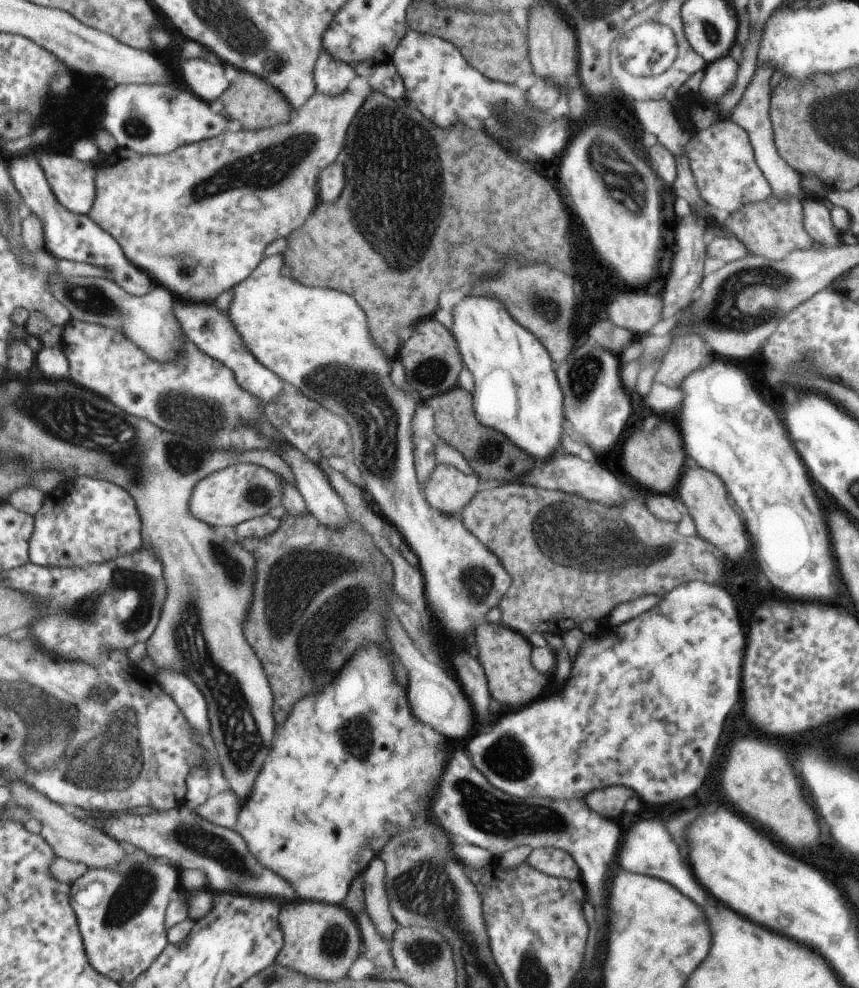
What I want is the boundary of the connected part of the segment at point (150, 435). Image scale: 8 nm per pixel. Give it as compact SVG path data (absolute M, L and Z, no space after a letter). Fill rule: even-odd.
M121 409L115 410L115 412L121 414L127 420L127 424L131 424L137 432L137 438L135 438L137 442L135 442L133 452L139 452L139 454L125 454L125 458L129 458L129 456L137 458L133 462L133 466L131 466L131 460L119 460L119 462L107 460L105 454L99 454L93 450L83 450L81 446L77 446L79 452L75 456L71 456L75 448L67 448L69 456L57 456L57 458L61 458L63 464L73 464L75 468L81 468L81 470L75 470L75 476L80 476L79 479L115 480L115 484L126 488L135 497L138 507L142 511L144 526L142 534L145 536L153 534L153 540L150 540L148 545L154 548L162 560L164 576L167 576L168 582L168 597L164 604L162 619L149 639L147 652L158 668L175 667L198 684L208 702L208 715L212 724L211 732L213 732L213 740L217 744L223 776L228 781L229 789L234 790L241 800L245 800L243 802L243 806L245 806L250 799L257 775L266 763L267 755L271 752L276 731L272 707L274 703L272 686L266 670L259 663L259 659L244 633L244 622L254 597L256 558L242 547L240 539L231 542L225 536L217 534L210 524L199 520L192 513L190 504L195 487L204 478L234 464L255 463L267 467L279 473L293 486L296 486L296 476L291 465L288 465L283 457L273 451L265 449L227 451L218 447L211 450L210 445L206 445L202 440L182 437L169 431L163 432L150 420L129 416L129 413ZM119 464L127 466L127 468L117 470ZM153 470L157 470L161 476L151 476ZM151 518L155 518L159 524L151 524Z

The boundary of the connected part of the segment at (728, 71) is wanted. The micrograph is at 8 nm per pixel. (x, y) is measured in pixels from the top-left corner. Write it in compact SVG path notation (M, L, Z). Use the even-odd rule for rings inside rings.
M723 55L706 63L702 70L698 92L707 102L714 104L732 84L736 62L730 55Z

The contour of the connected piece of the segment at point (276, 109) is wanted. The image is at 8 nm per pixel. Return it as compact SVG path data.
M241 72L239 84L231 84L229 90L223 94L225 110L233 120L241 120L247 130L259 130L259 128L269 128L289 121L291 116L291 106L287 97L277 88L273 88L269 82L253 76L251 72Z

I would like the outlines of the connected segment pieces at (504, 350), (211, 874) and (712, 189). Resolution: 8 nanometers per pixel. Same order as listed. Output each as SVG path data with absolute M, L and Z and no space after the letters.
M465 295L459 302L455 303L455 306L451 309L451 326L449 326L449 332L453 334L455 342L457 342L457 348L460 354L463 354L463 364L467 364L469 372L473 378L473 391L471 396L473 397L473 411L475 412L475 418L479 424L484 427L496 430L500 432L508 441L511 441L517 448L520 448L523 452L531 455L535 458L535 462L542 463L546 461L551 455L554 455L557 451L555 448L558 446L562 448L562 434L561 434L561 422L563 422L564 414L561 412L561 392L559 392L559 386L557 386L556 374L553 374L553 368L551 368L550 356L547 356L545 347L539 344L533 334L529 334L529 331L525 332L517 322L511 320L511 316L505 312L505 306L503 302L497 300L495 297L488 296L475 296Z
M189 806L149 816L91 811L87 822L93 826L100 822L101 830L113 840L128 842L137 849L149 852L151 856L169 859L181 869L203 868L207 872L212 892L227 891L261 898L271 897L287 905L301 902L286 880L270 868L265 868L249 852L247 843L237 831L213 824L211 821L207 822Z
M717 120L710 127L696 128L684 146L684 153L699 196L715 223L741 205L763 200L771 193L769 183L756 165L747 134L731 120Z

